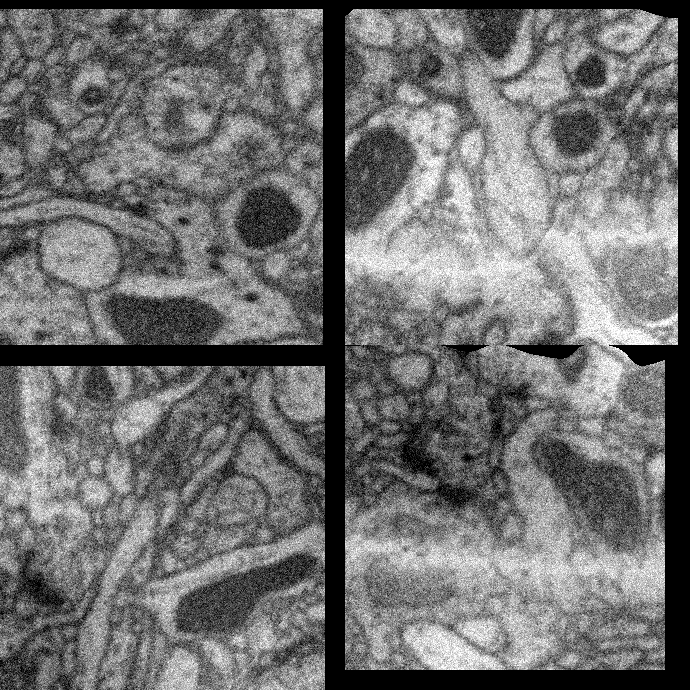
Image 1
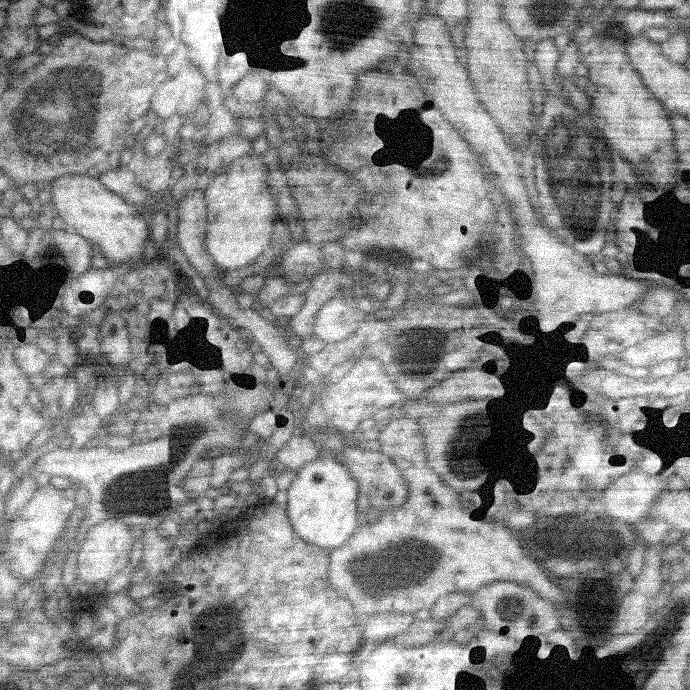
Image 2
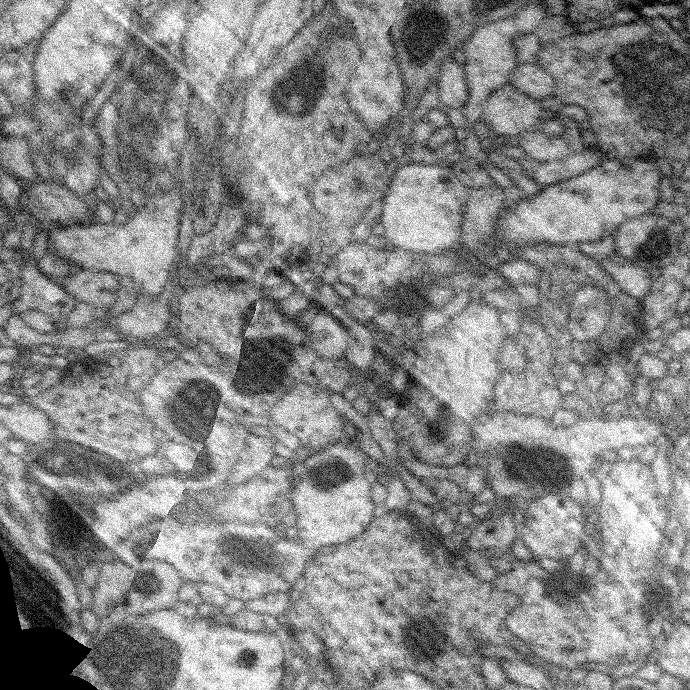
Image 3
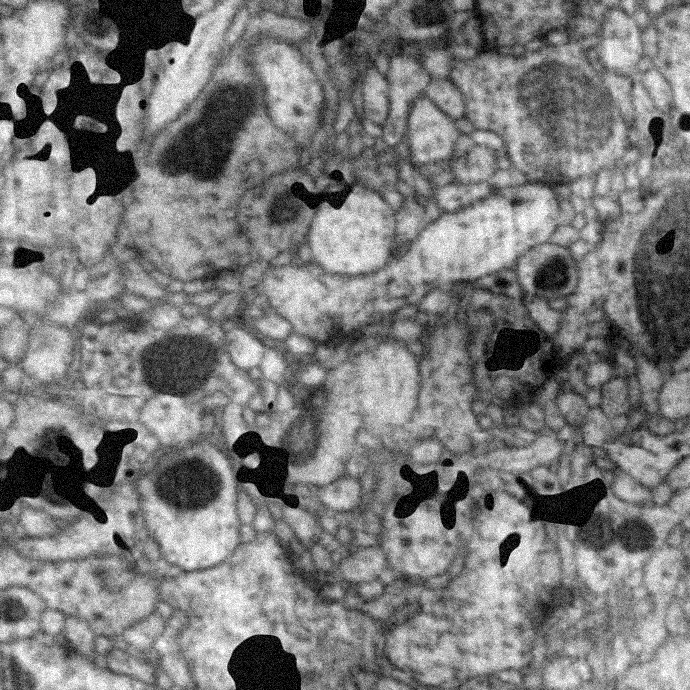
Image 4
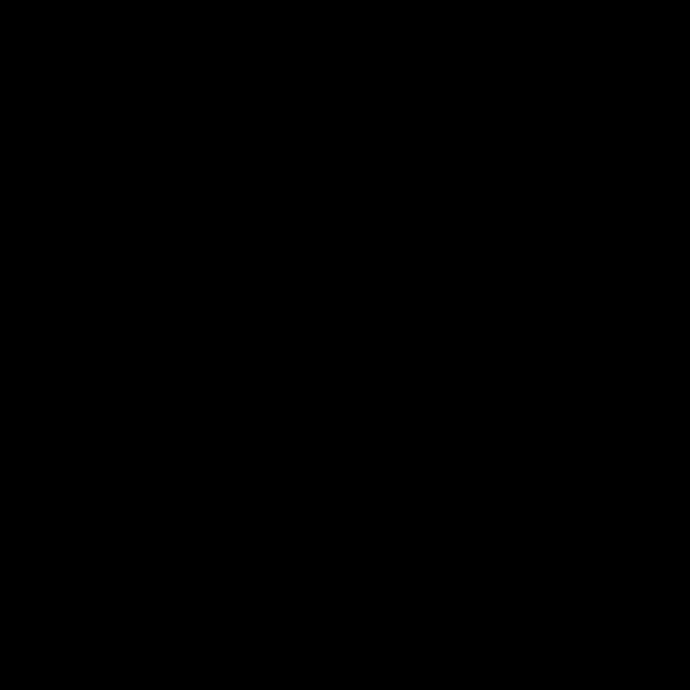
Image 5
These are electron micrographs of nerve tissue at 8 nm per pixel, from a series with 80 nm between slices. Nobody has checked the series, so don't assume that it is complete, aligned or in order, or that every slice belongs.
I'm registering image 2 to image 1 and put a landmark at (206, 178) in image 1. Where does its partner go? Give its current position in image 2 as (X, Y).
(433, 411)

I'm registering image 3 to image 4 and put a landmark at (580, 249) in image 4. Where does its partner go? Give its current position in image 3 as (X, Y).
(677, 221)

